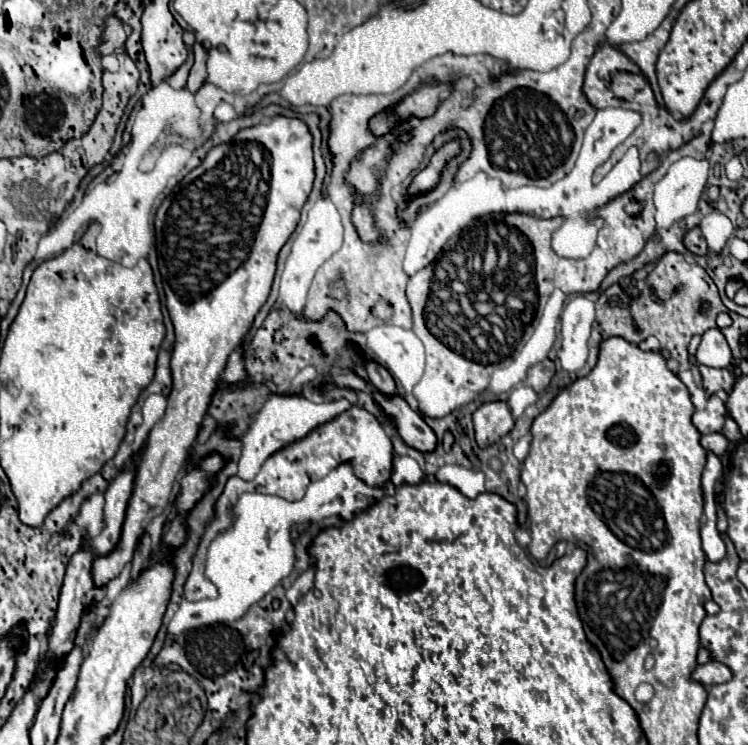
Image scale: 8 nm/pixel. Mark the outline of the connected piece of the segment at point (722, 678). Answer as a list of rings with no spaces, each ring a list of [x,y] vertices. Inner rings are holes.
[[[710,660],[708,664],[702,664],[702,666],[696,666],[696,670],[692,672],[692,680],[702,684],[702,686],[714,686],[714,684],[722,684],[722,682],[728,682],[732,678],[728,666],[716,662],[716,660]]]

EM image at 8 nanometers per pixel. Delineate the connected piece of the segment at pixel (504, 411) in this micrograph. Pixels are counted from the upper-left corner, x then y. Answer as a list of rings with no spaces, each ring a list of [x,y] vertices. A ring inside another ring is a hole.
[[[494,400],[484,402],[474,412],[474,430],[476,430],[476,442],[480,448],[494,444],[498,438],[508,434],[514,428],[514,418],[506,402]]]

